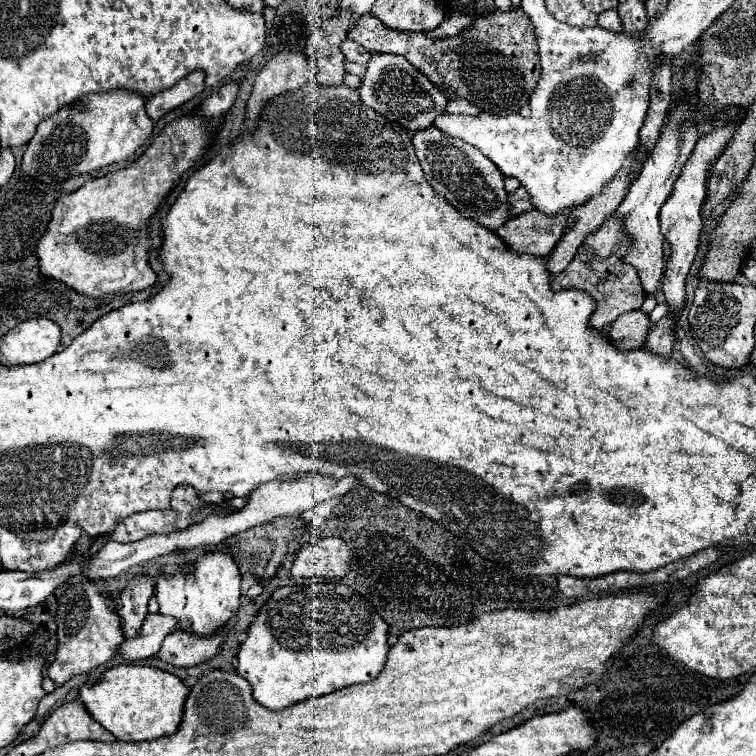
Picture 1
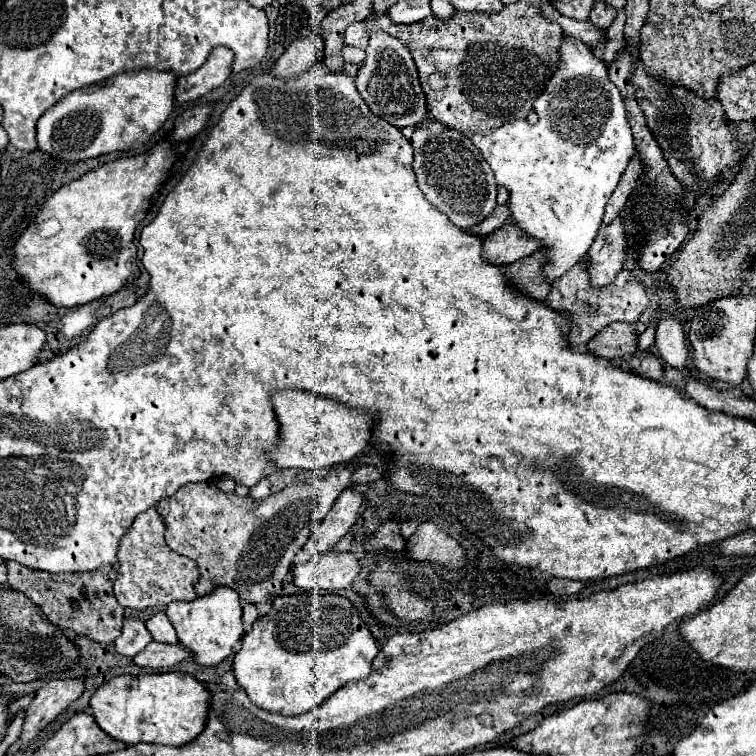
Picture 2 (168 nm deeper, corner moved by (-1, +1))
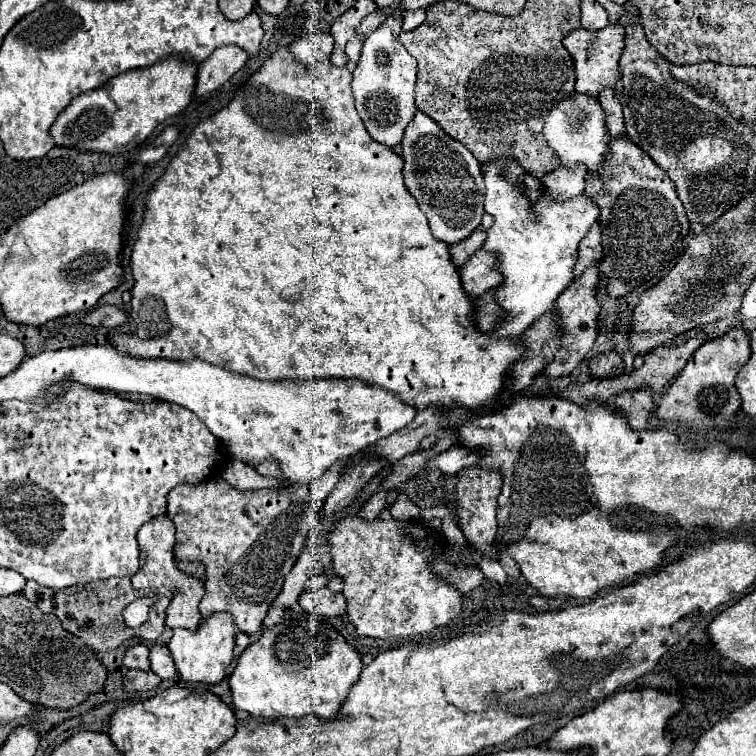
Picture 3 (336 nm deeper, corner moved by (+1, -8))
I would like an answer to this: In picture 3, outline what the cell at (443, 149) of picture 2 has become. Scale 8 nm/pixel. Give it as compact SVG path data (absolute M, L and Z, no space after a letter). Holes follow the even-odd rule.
M420 110L414 120L406 126L402 138L402 158L404 158L404 182L410 194L418 200L420 210L430 222L430 230L436 240L448 246L466 240L484 216L484 180L480 172L480 162L472 156L468 148L450 138L430 116Z

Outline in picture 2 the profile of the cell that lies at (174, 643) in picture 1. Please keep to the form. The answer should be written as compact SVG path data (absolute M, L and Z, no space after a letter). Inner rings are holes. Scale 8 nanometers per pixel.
M152 641L144 651L140 651L136 657L134 657L134 663L140 665L140 667L154 667L154 669L162 669L162 667L174 667L176 663L188 659L192 653L176 643L176 645L170 645L170 643L158 643L158 641Z

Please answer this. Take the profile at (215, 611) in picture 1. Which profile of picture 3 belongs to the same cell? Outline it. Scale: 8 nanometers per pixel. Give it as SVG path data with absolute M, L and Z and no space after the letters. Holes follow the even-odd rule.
M216 614L206 618L198 632L190 632L184 628L174 630L174 636L168 642L170 656L176 664L176 670L184 682L202 682L202 684L218 684L226 676L226 666L234 660L234 622L228 614Z

